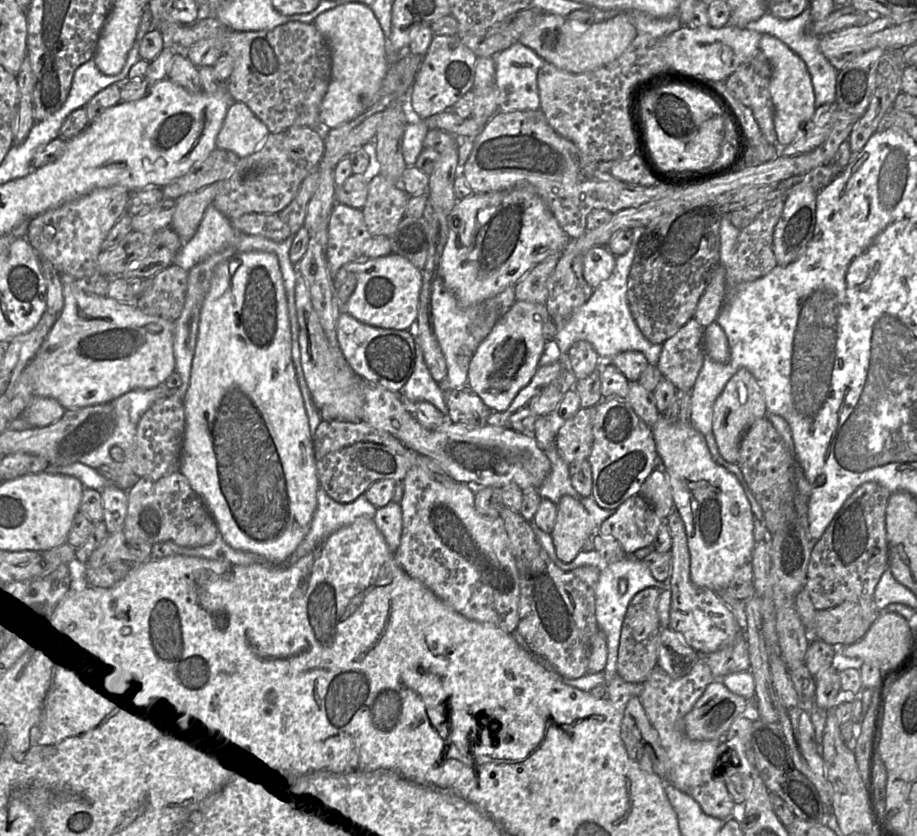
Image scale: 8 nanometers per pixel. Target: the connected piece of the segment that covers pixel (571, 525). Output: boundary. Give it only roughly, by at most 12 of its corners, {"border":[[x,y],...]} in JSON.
{"border":[[581,501],[557,504],[551,532],[558,558],[571,562],[594,533]]}

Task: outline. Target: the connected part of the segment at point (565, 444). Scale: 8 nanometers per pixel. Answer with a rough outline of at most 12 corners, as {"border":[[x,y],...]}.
{"border":[[594,407],[561,422],[555,446],[568,465],[589,457]]}

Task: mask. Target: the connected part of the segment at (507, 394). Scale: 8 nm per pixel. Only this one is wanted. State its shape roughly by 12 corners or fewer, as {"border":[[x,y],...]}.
{"border":[[515,301],[479,344],[468,386],[505,411],[533,378],[545,304]]}

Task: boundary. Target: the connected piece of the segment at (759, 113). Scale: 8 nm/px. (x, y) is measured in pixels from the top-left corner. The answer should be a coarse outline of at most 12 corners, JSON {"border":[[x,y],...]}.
{"border":[[759,50],[725,80],[776,145],[771,62]]}

